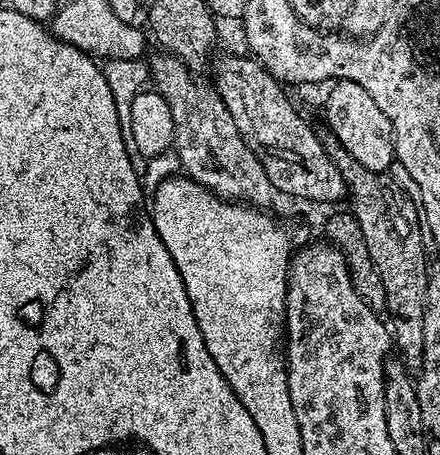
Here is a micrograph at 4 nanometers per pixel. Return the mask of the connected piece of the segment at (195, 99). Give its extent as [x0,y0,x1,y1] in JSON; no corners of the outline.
[149,52,277,208]

